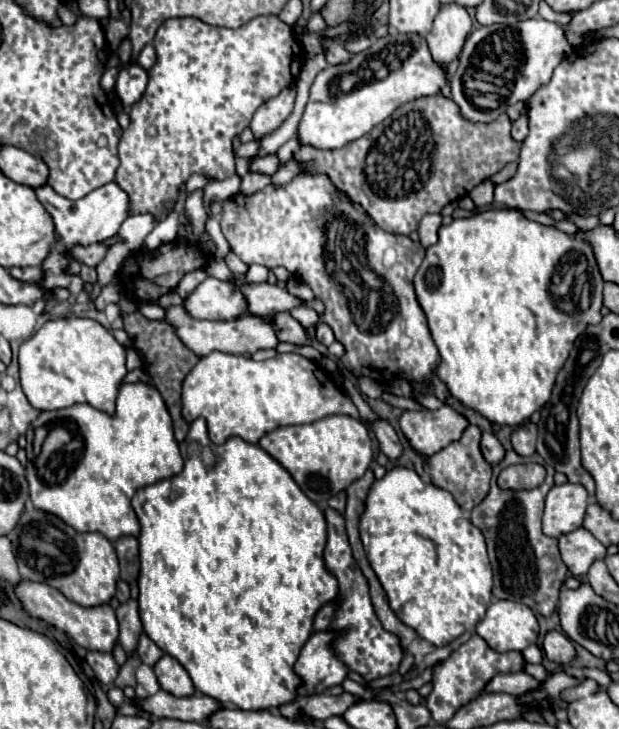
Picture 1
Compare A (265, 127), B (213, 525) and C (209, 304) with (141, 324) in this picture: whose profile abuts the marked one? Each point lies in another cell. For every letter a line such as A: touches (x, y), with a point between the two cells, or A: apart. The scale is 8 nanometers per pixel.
A: apart
B: touches (186, 435)
C: apart

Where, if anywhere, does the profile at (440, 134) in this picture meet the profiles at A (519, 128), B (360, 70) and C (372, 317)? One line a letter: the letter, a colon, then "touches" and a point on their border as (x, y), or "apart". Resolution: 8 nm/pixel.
A: touches (511, 136)
B: touches (371, 128)
C: touches (356, 203)

